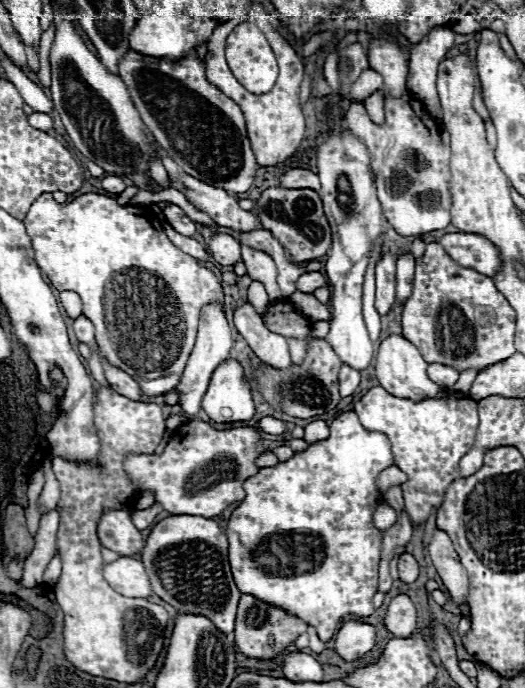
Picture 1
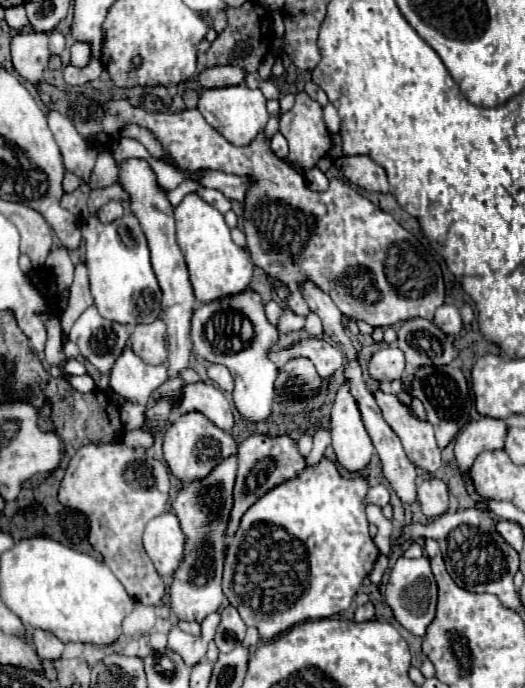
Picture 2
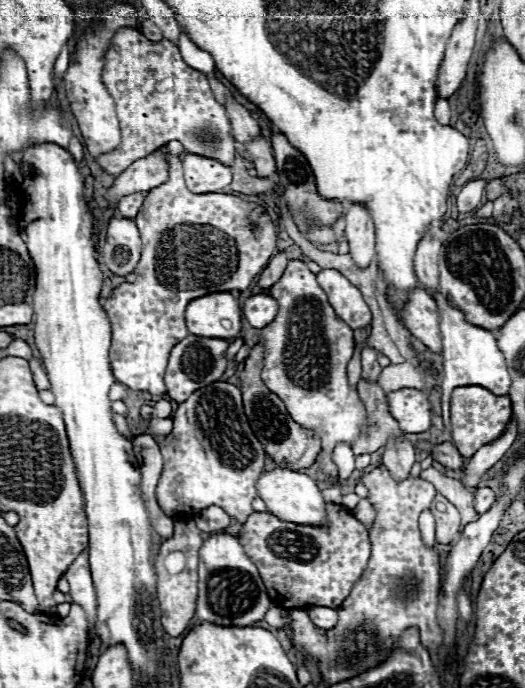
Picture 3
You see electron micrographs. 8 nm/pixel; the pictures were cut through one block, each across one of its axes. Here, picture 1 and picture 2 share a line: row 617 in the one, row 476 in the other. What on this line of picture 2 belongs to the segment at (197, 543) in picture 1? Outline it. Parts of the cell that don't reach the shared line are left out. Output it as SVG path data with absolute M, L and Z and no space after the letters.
M236 456L222 460L212 472L202 480L182 482L172 510L184 530L184 558L176 568L170 584L170 604L172 612L182 620L202 622L208 614L216 612L222 604L222 566L228 546L228 514L232 512L234 502L234 480L236 480Z

